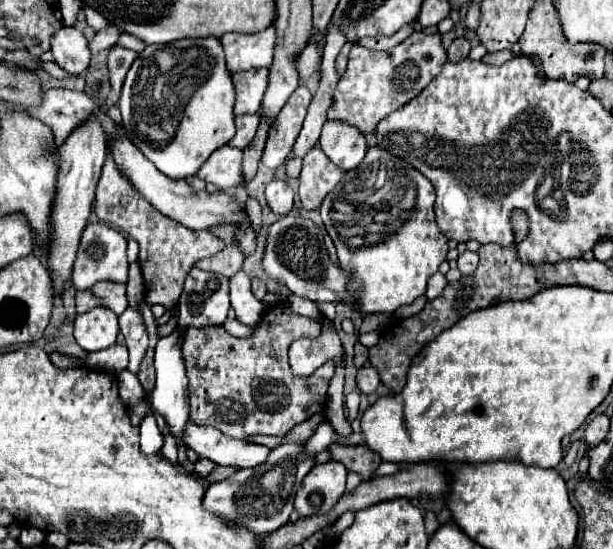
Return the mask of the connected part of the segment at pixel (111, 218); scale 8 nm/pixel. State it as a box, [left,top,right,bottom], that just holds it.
[95,158,223,308]

